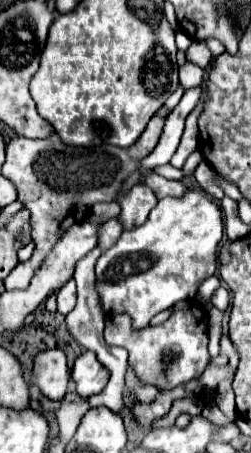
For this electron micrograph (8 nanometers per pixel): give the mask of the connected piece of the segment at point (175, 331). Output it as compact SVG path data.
M194 299L176 303L172 307L170 319L158 327L134 329L126 313L108 317L104 339L108 345L118 345L128 351L128 365L134 369L134 373L142 383L160 389L174 389L180 383L188 383L194 377L200 377L206 365L210 363L206 309L198 305Z

